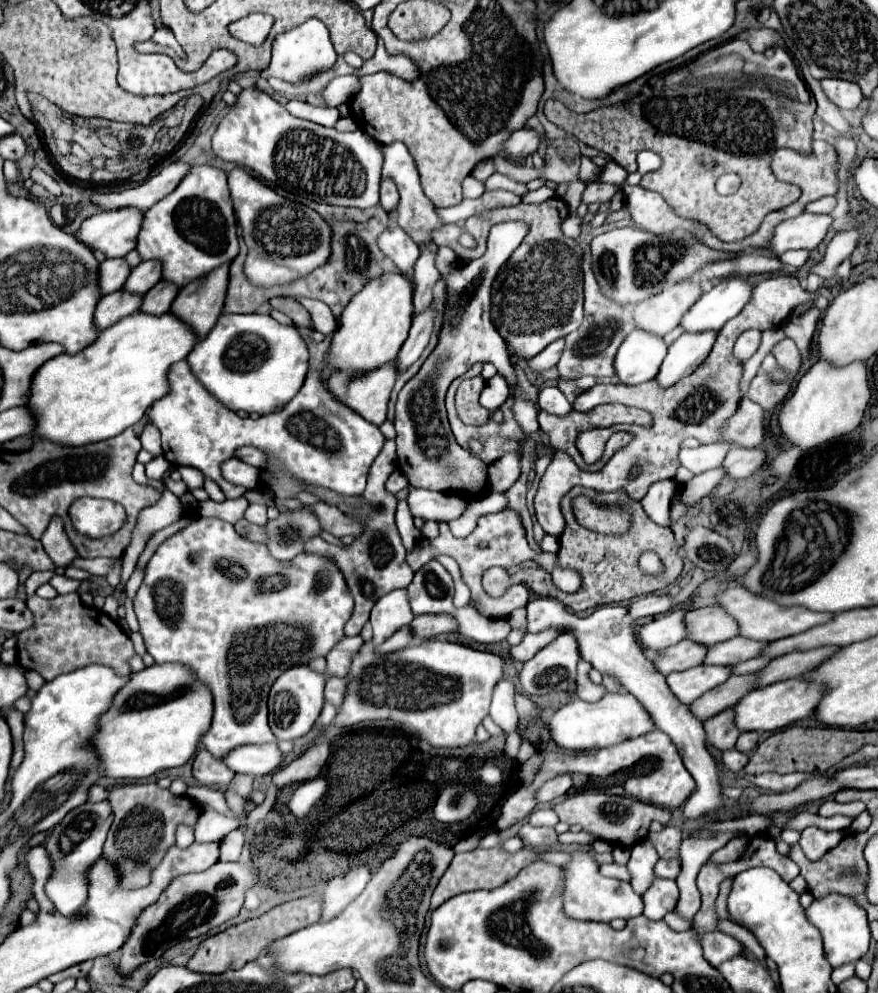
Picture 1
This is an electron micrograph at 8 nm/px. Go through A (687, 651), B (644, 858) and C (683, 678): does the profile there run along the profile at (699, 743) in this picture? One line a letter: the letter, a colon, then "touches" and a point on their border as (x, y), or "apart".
A: touches (657, 669)
B: apart
C: touches (674, 693)

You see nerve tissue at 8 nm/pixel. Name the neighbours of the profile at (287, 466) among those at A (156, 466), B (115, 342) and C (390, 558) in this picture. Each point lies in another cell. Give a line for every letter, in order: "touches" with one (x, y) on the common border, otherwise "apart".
A: touches (166, 460)
B: touches (168, 384)
C: touches (370, 467)

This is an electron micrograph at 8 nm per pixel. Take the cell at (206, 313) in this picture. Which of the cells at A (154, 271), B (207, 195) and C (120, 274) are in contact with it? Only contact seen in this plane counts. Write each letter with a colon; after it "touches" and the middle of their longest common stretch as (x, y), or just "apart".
A: apart
B: touches (204, 275)
C: apart

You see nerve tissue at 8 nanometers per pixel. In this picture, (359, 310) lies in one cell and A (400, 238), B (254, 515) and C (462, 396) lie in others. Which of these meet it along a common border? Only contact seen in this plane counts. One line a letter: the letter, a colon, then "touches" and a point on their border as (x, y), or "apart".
A: touches (405, 273)
B: apart
C: apart

